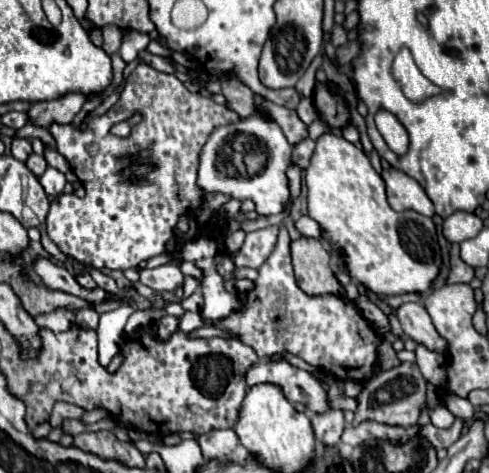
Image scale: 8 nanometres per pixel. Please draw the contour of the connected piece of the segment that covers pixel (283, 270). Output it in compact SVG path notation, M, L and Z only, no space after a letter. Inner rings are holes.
M282 227L276 249L268 261L258 269L256 289L242 295L242 311L216 321L218 327L240 335L240 341L250 345L258 357L272 357L290 351L314 367L322 367L338 381L368 381L380 373L380 345L382 337L374 325L360 315L350 299L322 295L306 295L294 279L292 261L288 255L290 237ZM376 363L376 371L374 371Z

